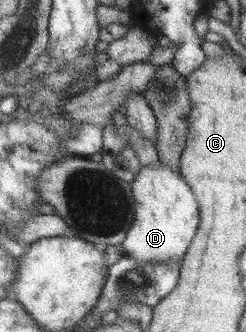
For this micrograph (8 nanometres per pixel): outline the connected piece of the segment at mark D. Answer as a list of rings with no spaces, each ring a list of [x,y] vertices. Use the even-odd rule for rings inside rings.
[[[162,162],[151,166],[142,166],[131,184],[136,202],[134,204],[135,217],[122,242],[123,255],[133,257],[139,262],[182,262],[200,223],[199,203],[196,201],[191,187],[185,182],[180,172],[175,172],[172,166],[167,166]]]

